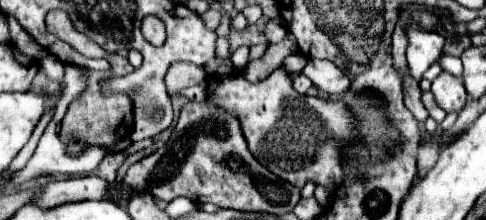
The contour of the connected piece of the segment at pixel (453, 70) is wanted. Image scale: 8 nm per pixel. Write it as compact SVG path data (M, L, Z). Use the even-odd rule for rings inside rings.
M441 57L441 67L443 71L451 73L453 77L461 77L461 59L459 57Z

